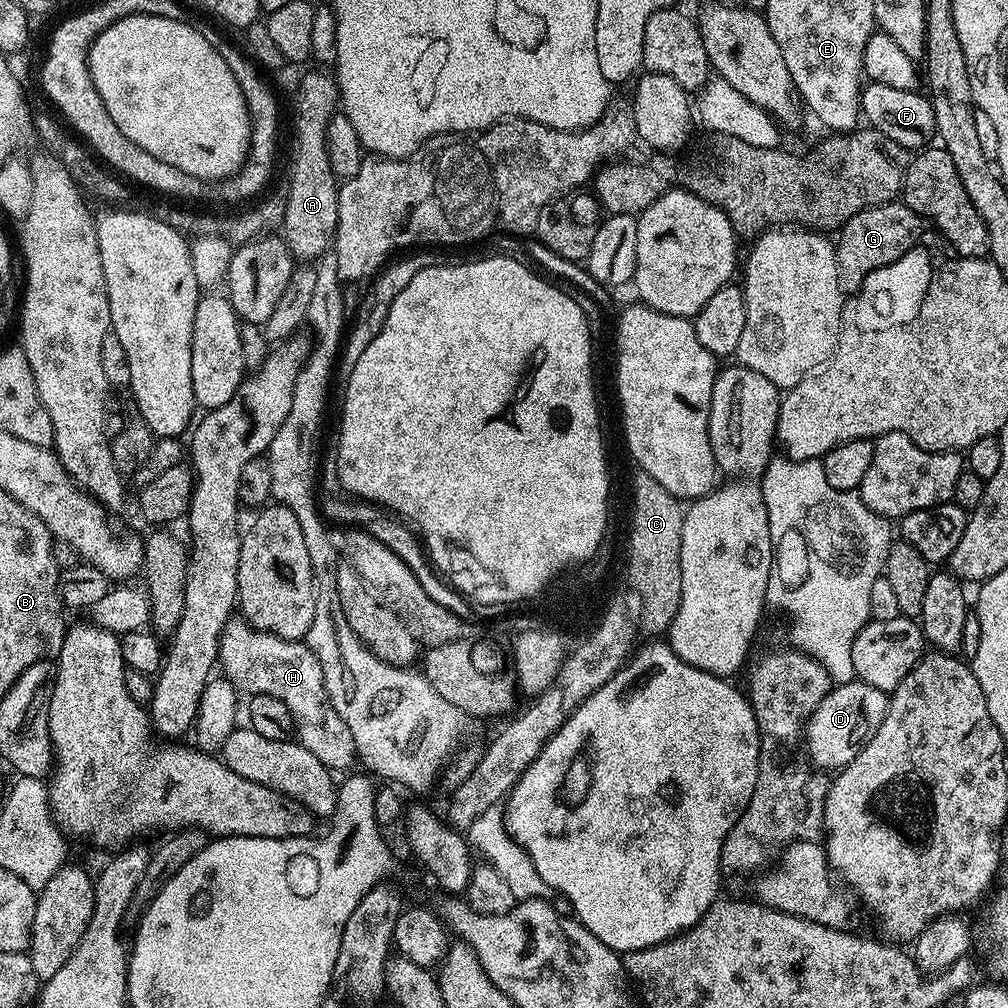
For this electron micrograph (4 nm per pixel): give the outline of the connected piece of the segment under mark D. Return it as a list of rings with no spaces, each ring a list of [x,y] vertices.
[[[857,679],[835,685],[808,717],[806,755],[809,761],[817,769],[839,770],[847,766],[860,753],[874,729],[882,726],[882,718],[886,718],[888,709],[888,697],[889,693]]]

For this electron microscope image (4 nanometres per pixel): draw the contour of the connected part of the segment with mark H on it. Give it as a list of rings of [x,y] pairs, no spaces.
[[[233,618],[226,622],[220,635],[218,664],[224,667],[226,679],[241,693],[248,692],[249,697],[270,694],[283,702],[292,715],[295,739],[318,762],[330,770],[357,763],[354,734],[338,718],[338,710],[334,710],[326,690],[326,678],[322,678],[322,662],[318,662],[314,650],[304,640],[278,638],[269,632],[259,632],[243,618]]]

